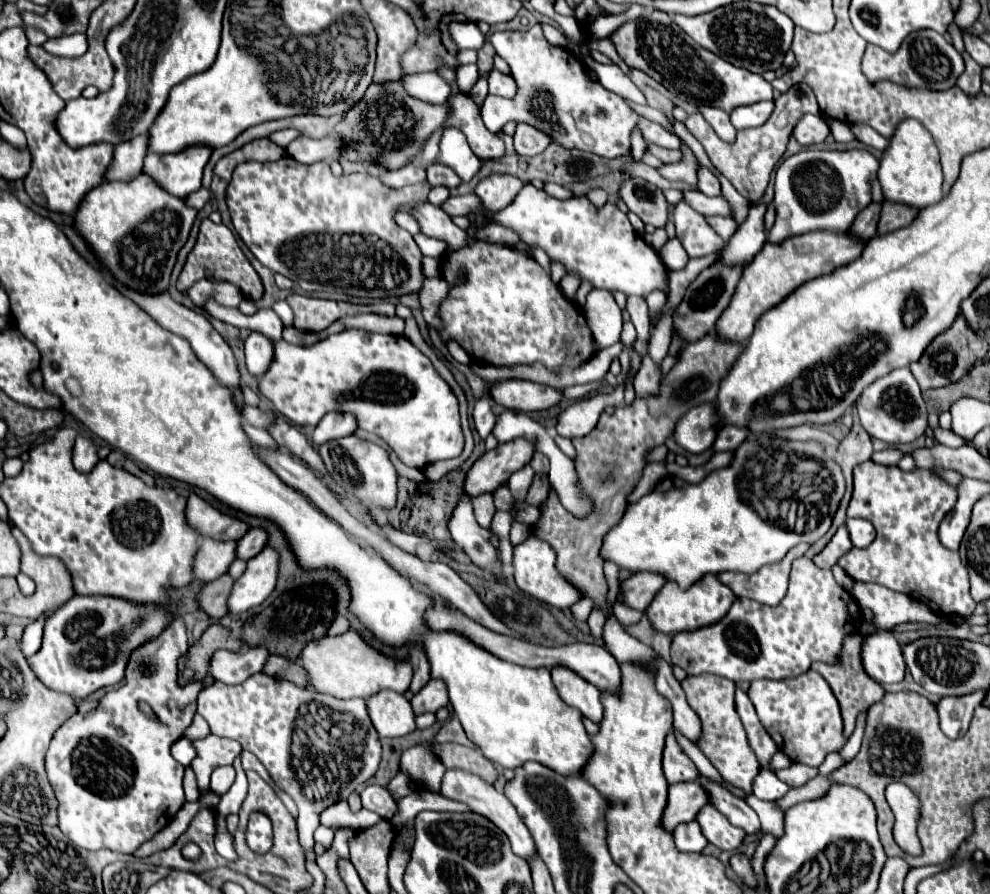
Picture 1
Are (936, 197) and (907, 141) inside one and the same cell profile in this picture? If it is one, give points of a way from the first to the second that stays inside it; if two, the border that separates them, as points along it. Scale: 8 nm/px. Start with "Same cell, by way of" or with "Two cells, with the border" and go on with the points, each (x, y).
Same cell, by way of (918, 162)

